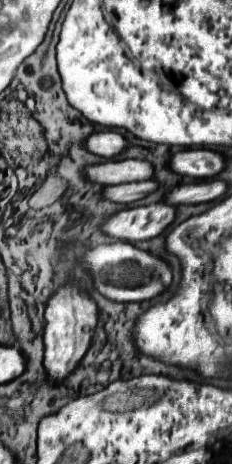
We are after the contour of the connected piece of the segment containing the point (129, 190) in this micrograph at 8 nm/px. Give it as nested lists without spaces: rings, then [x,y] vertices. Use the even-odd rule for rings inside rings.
[[[142,181],[142,183],[124,183],[124,185],[112,185],[104,187],[102,197],[114,203],[132,203],[136,199],[146,197],[150,191],[154,191],[158,185],[152,181]]]

